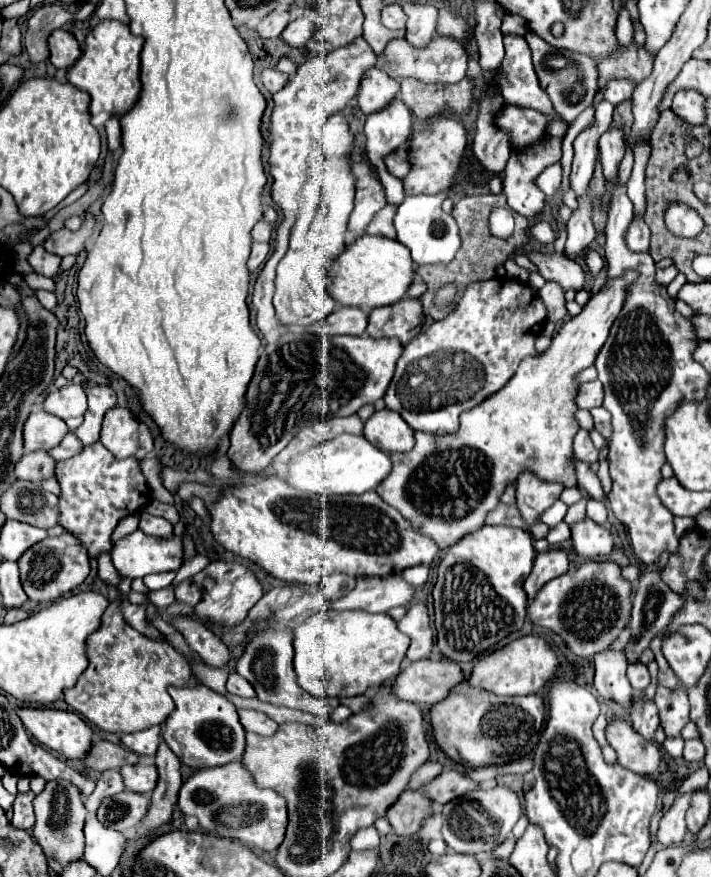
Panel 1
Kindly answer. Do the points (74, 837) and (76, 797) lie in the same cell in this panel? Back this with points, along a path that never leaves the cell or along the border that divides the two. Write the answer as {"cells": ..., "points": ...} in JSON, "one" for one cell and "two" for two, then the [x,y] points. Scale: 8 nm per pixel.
{"cells":"one","points":[[75,817]]}

